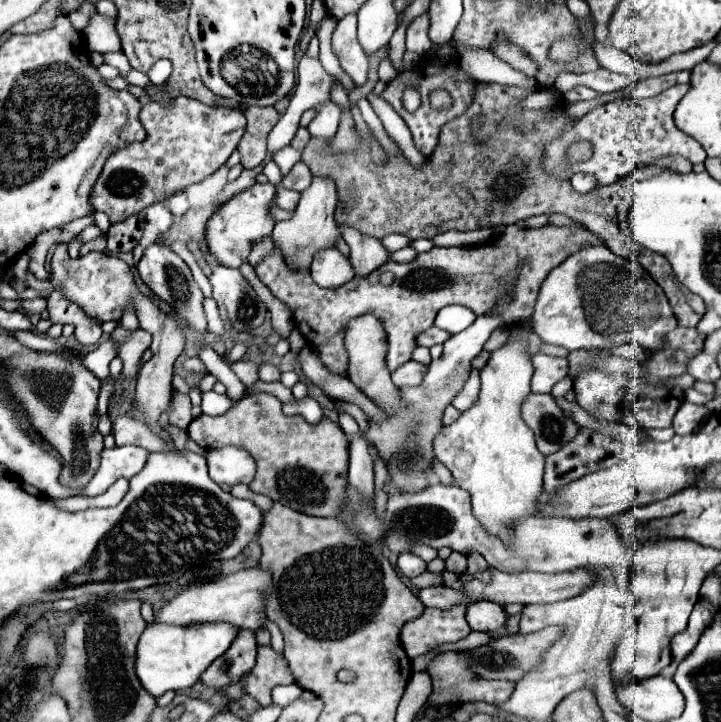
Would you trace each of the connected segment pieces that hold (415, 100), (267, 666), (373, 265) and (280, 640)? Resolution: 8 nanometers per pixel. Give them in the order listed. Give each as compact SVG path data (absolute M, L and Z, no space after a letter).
M408 88L406 92L404 92L404 108L406 110L416 110L420 106L420 94L418 94L418 90L416 88Z
M270 646L258 648L258 662L244 678L246 690L260 706L272 704L272 688L280 684L294 684L288 662L282 654L276 654Z
M340 226L340 232L350 246L350 260L356 276L366 276L374 272L390 256L388 250L376 238L364 238L360 232L354 232L354 228L348 226Z
M267 620L266 624L264 626L271 634L270 644L271 644L272 648L276 652L283 653L283 651L284 651L284 638L283 638L282 632L278 628L278 626L276 626L276 624L274 624L274 622L272 622L270 620Z

